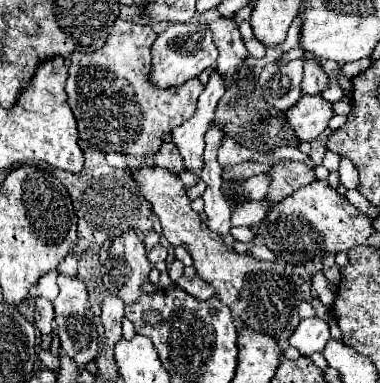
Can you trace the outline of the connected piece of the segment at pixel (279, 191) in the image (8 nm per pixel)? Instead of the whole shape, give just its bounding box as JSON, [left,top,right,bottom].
[266,162,316,206]

